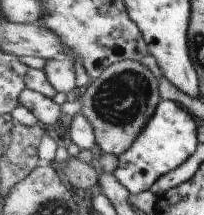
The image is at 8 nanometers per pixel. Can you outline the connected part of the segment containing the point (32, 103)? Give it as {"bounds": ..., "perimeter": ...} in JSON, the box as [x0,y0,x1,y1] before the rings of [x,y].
{"bounds":[19,87,63,126],"perimeter":[[[29,87],[23,90],[19,98],[19,104],[25,106],[37,120],[47,126],[59,126],[63,124],[63,108],[55,104],[51,98],[47,98],[39,91],[34,91]]]}

